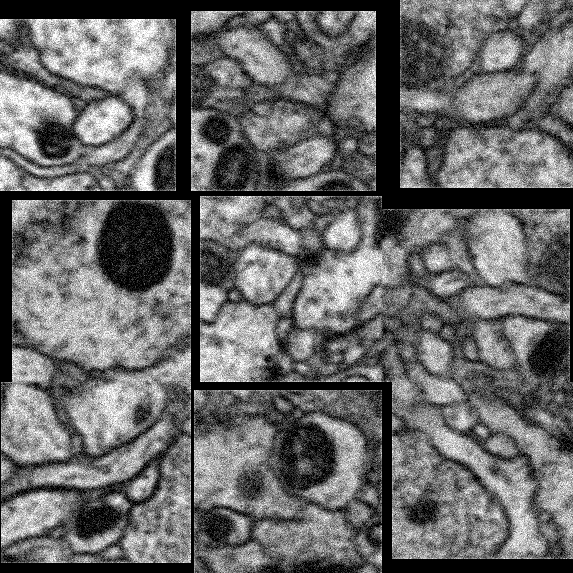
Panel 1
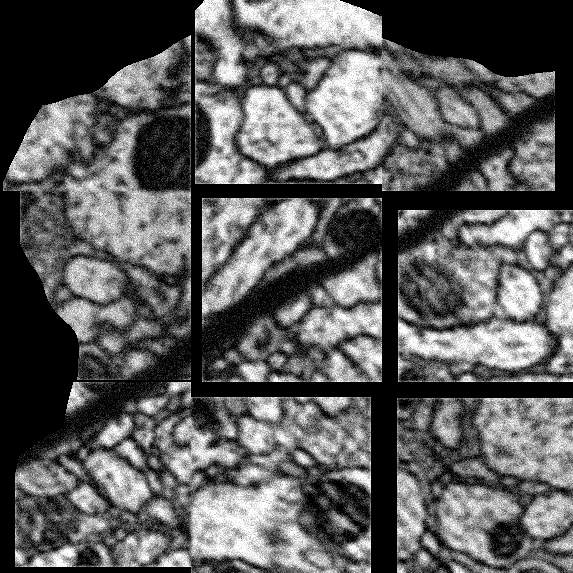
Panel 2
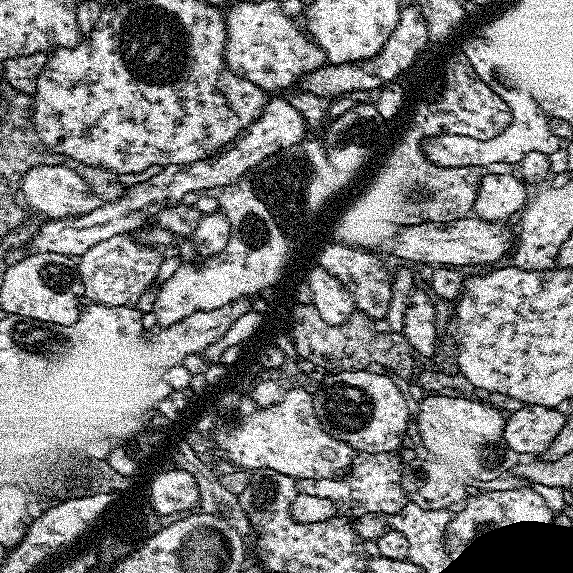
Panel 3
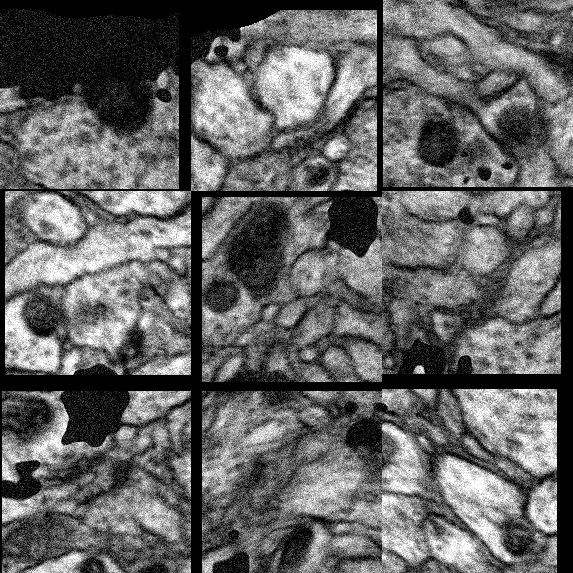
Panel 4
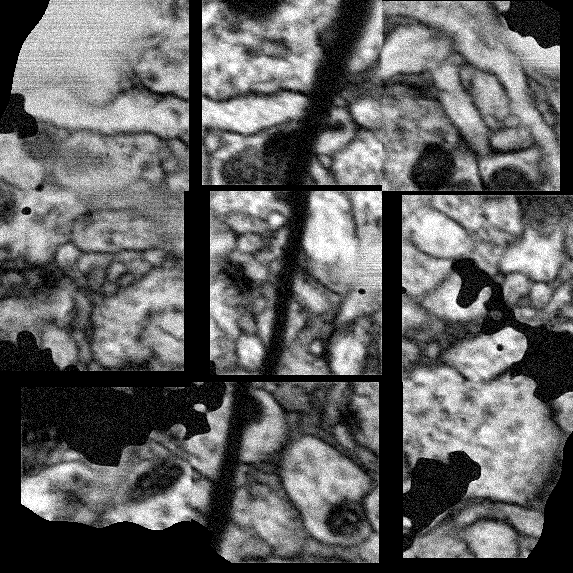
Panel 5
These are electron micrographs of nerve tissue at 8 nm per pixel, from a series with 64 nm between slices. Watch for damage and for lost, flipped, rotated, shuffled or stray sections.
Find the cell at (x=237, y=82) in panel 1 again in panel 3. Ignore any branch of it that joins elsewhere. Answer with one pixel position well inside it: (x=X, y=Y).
(x=100, y=450)

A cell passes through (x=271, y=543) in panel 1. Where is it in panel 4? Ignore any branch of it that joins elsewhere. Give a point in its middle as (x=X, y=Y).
(x=396, y=529)

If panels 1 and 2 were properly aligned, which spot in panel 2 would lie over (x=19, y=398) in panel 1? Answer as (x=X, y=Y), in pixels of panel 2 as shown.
(x=257, y=101)

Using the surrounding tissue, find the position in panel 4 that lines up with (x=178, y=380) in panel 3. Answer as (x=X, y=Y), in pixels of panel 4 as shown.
(x=158, y=433)

